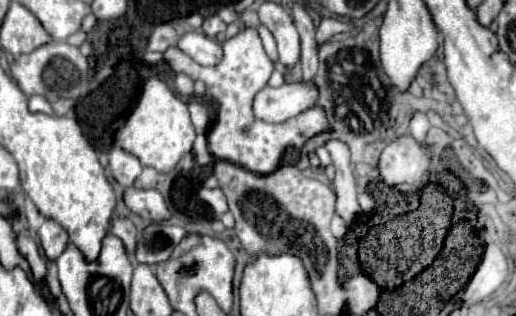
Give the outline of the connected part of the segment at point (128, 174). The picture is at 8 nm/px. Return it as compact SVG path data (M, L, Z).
M115 147L109 153L109 167L111 167L111 173L113 173L115 181L121 187L131 187L143 171L143 165L139 163L139 159L135 155L129 155L121 147Z

